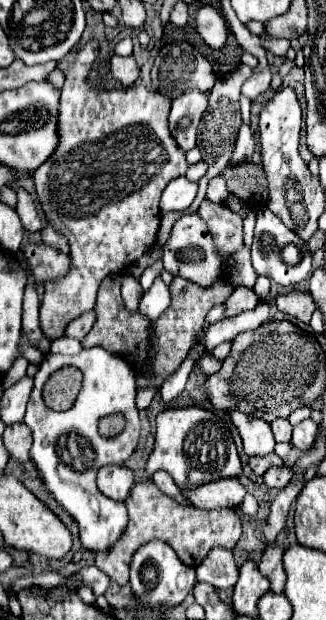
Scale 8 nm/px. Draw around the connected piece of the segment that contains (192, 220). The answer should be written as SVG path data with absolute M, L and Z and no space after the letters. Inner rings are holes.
M184 214L174 224L172 236L164 246L162 262L164 262L164 268L172 276L186 278L186 280L198 284L200 288L212 288L216 282L222 282L222 280L232 284L232 288L240 288L240 286L254 288L254 282L256 282L256 272L250 262L250 248L242 246L240 250L232 252L232 256L224 256L216 248L214 240L208 232L208 226L204 224L204 220L198 214Z

